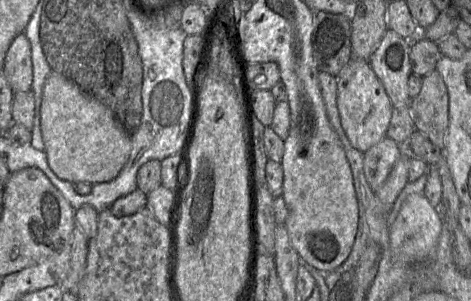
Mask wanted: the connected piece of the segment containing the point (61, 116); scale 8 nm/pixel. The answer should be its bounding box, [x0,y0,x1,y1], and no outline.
[40,69,131,184]

